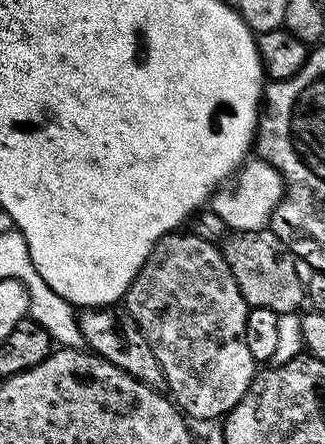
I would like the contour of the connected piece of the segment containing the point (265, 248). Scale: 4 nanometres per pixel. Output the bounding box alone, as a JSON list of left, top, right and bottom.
[222,229,306,315]

